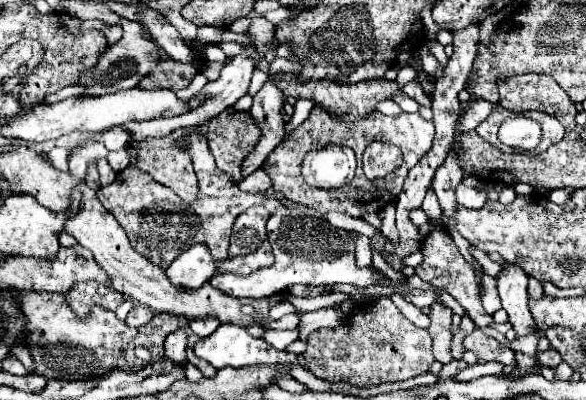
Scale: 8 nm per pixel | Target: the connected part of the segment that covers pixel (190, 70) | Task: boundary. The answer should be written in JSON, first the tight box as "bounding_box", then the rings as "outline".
{"bounding_box":[138,49,198,91],"outline":[[[158,49],[158,65],[138,83],[140,89],[170,89],[178,91],[192,83],[198,73],[198,65],[174,61],[164,49]]]}

